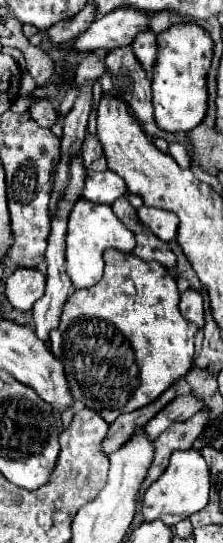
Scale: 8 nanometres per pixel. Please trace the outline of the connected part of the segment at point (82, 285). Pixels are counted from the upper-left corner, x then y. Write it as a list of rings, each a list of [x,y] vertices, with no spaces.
[[[78,199],[68,217],[68,231],[66,231],[66,273],[74,285],[74,289],[86,289],[102,279],[102,253],[104,249],[112,247],[124,253],[132,253],[134,249],[134,233],[124,227],[120,219],[112,213],[110,205],[88,203],[88,199]]]

